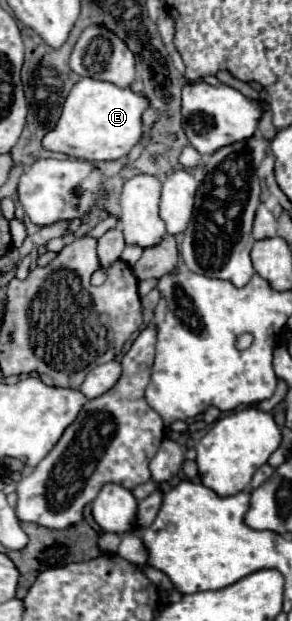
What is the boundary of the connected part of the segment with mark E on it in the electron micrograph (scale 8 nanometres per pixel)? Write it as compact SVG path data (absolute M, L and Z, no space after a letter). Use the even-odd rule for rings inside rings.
M82 78L66 96L62 114L56 126L44 134L42 146L44 150L90 162L124 158L142 136L142 112L146 108L148 100L142 94L134 94L130 88L118 88L110 82Z

